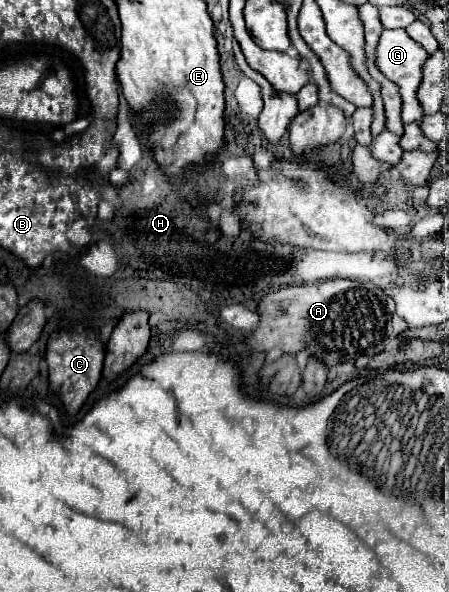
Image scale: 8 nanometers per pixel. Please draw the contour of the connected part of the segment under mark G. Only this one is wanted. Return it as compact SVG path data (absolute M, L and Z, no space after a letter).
M383 29L379 43L375 47L375 65L389 81L393 81L399 87L399 95L403 101L403 109L401 109L403 123L419 121L419 117L423 117L423 109L417 101L417 87L421 83L421 71L423 71L423 63L427 57L429 57L427 51L423 51L423 47L419 43L415 43L405 33L405 29Z

